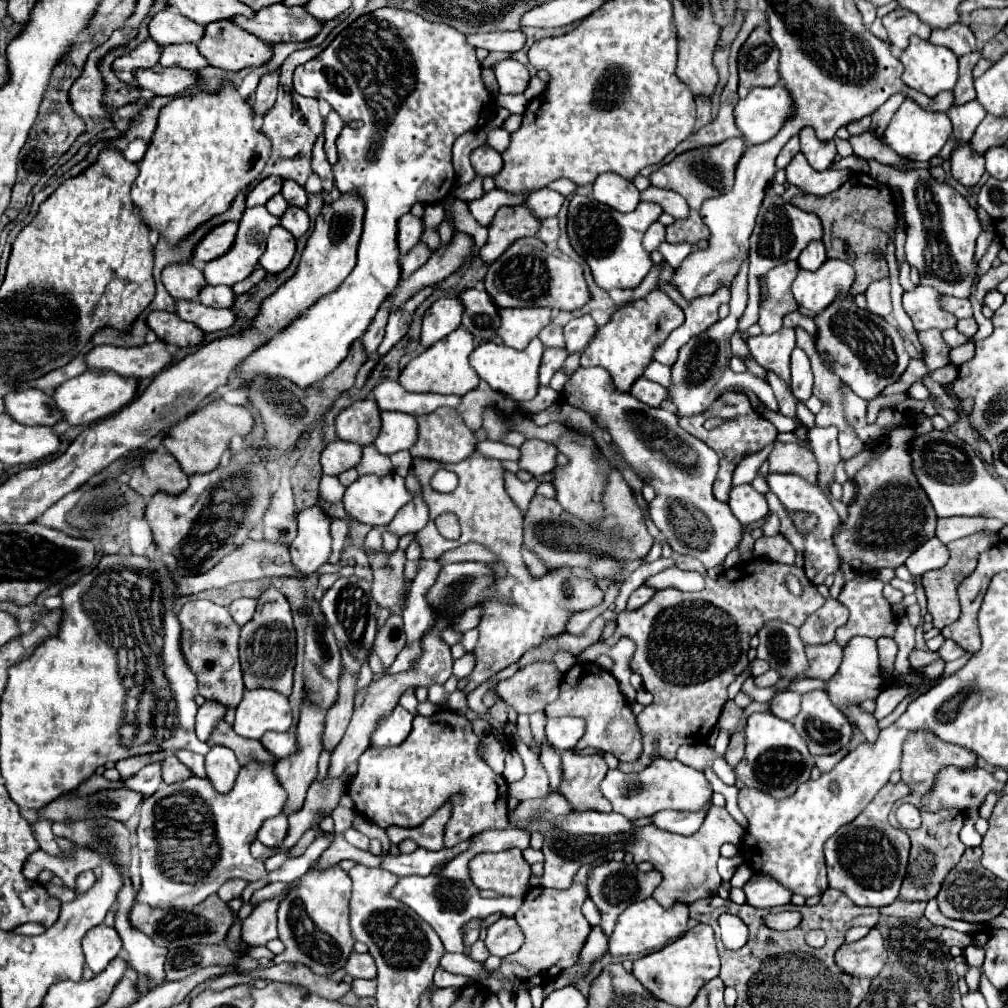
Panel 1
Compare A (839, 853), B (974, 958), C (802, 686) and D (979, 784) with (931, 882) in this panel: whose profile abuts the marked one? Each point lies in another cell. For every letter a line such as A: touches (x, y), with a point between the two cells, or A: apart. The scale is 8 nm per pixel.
A: touches (907, 861)
B: apart
C: apart
D: touches (943, 809)

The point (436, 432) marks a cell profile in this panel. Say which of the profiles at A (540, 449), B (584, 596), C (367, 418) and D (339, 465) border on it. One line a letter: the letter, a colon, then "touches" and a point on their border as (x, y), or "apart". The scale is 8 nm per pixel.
A: apart
B: touches (445, 463)
C: apart
D: apart

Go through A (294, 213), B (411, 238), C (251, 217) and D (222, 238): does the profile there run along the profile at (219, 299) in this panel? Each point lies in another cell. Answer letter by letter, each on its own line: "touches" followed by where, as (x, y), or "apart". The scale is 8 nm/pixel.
A: apart
B: apart
C: touches (219, 284)
D: apart

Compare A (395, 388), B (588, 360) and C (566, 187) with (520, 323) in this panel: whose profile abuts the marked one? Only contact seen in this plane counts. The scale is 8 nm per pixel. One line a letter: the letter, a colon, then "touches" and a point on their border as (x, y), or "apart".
A: apart
B: apart
C: apart

